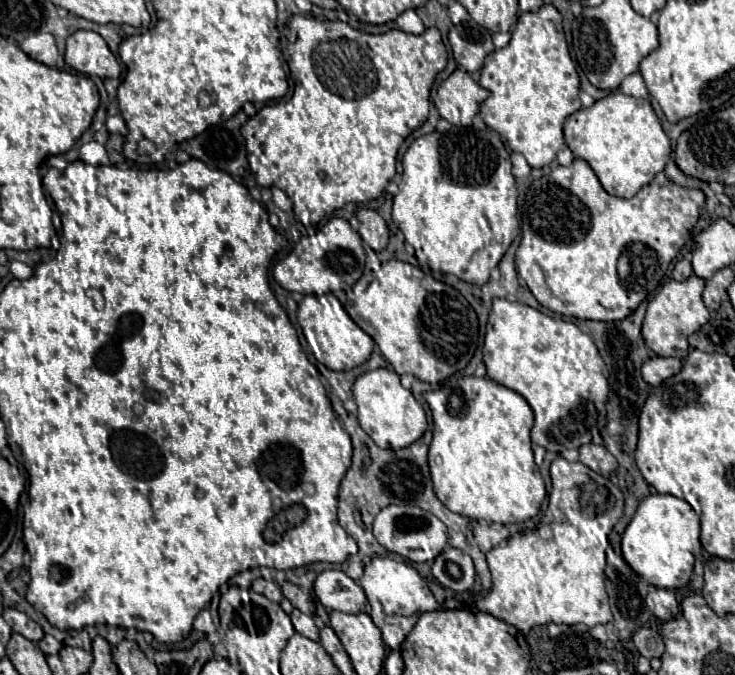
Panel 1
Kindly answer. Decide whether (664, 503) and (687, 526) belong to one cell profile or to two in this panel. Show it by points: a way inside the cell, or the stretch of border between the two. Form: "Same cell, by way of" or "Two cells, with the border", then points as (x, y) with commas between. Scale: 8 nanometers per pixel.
Same cell, by way of (669, 505), (683, 523)

